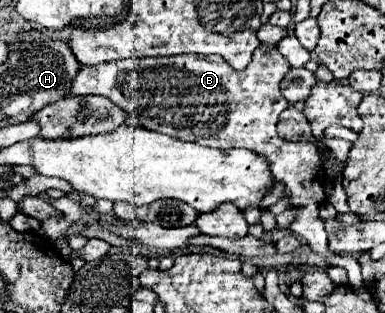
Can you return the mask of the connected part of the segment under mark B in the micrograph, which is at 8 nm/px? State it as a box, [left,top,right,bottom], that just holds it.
[70,43,364,291]

